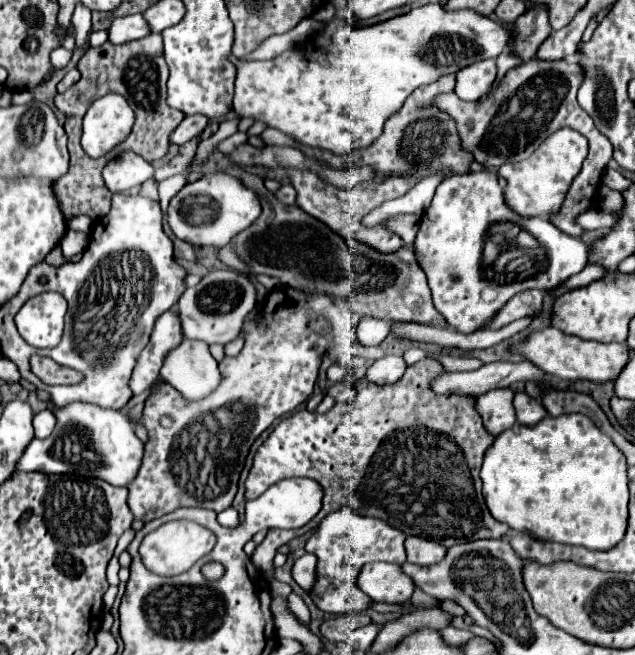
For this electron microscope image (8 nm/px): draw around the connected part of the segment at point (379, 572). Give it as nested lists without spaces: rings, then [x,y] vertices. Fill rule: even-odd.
[[[388,562],[364,564],[358,574],[358,586],[374,602],[404,604],[414,592],[414,582],[408,578],[400,566]]]

